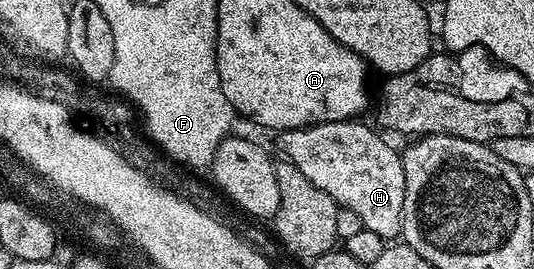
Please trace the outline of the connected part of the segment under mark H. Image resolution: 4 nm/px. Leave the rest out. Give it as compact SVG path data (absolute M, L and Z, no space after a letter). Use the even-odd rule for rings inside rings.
M355 119L310 124L306 128L289 128L281 131L280 148L283 155L318 190L326 190L341 208L354 210L362 218L365 228L374 230L385 242L401 235L406 174L402 170L402 156L395 152L375 127L356 124Z

